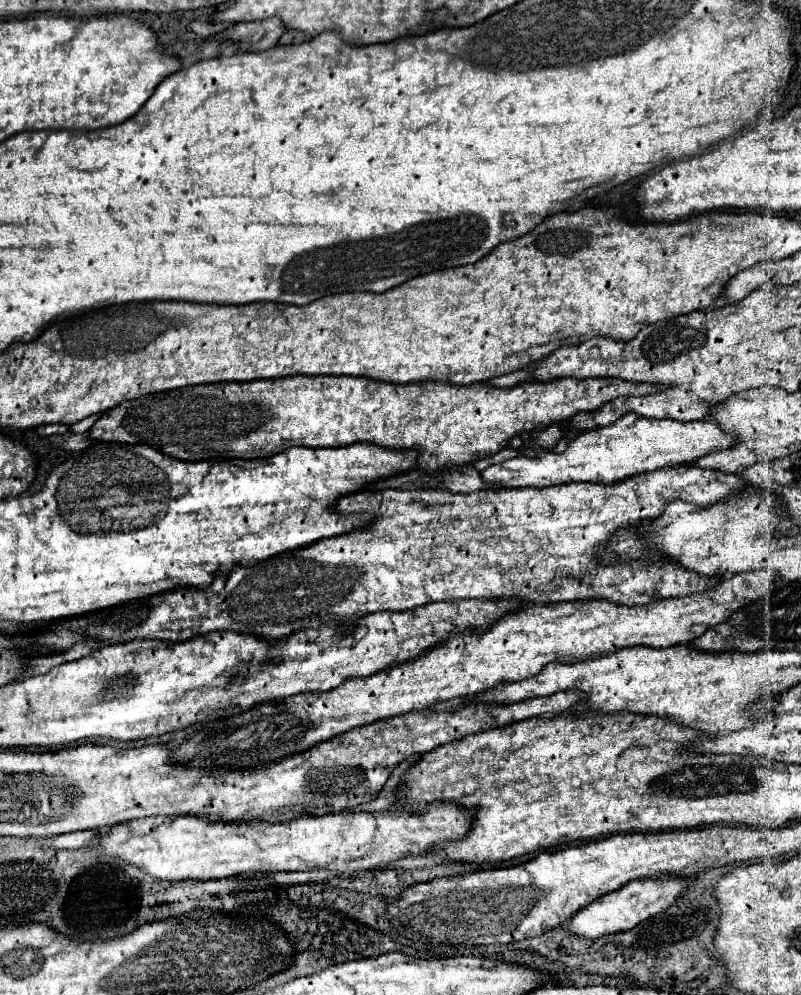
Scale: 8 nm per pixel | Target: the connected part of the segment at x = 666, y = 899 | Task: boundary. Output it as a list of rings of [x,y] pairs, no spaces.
[[[639,879],[639,881],[629,881],[625,887],[607,893],[603,897],[599,897],[597,901],[589,903],[587,907],[579,909],[571,921],[565,925],[565,931],[575,935],[575,937],[583,937],[583,939],[599,939],[603,935],[611,935],[611,933],[623,933],[633,929],[635,925],[639,925],[641,921],[657,915],[659,911],[663,911],[665,907],[669,907],[677,895],[681,895],[681,891],[689,885],[687,879]]]

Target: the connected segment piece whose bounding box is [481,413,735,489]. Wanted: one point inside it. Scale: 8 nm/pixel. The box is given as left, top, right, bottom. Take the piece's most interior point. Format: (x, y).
(634, 445)

